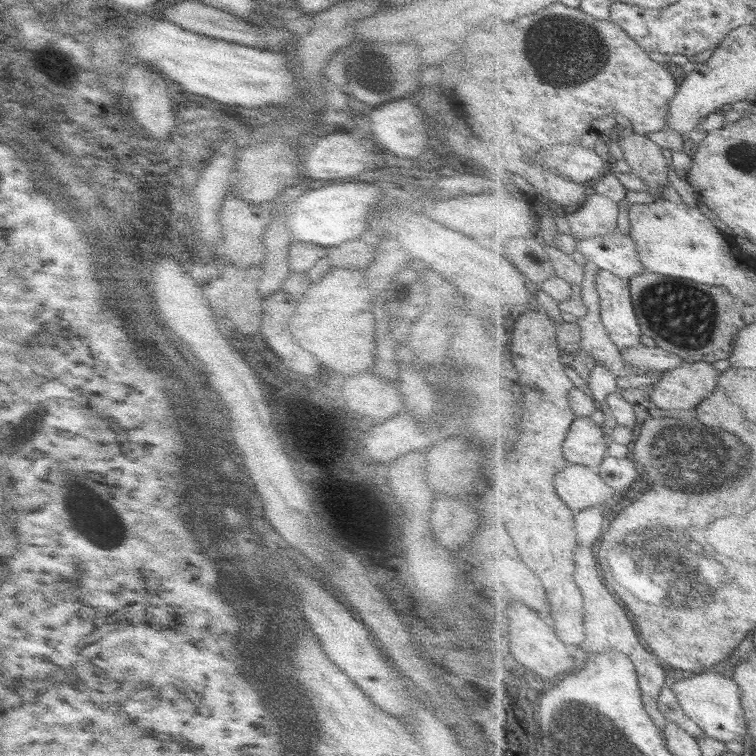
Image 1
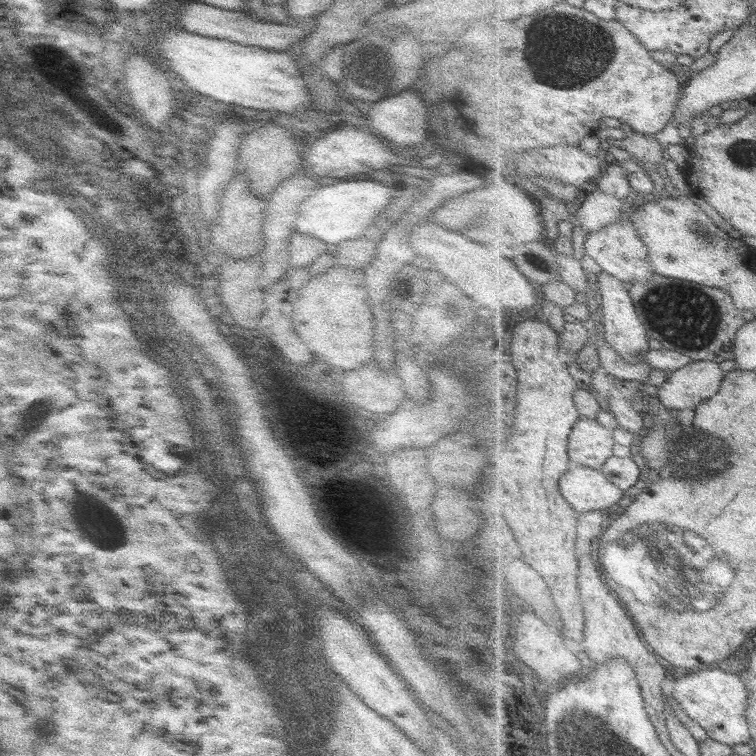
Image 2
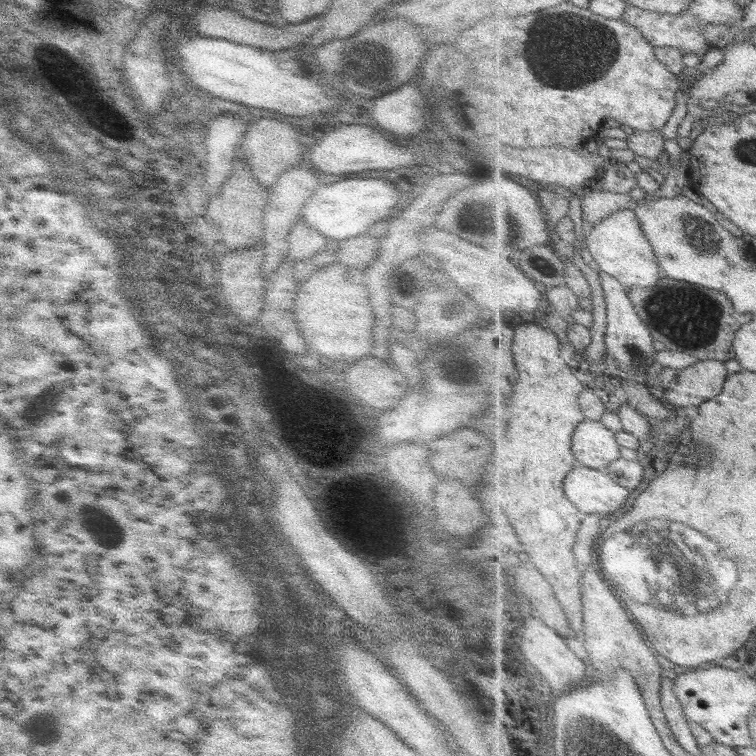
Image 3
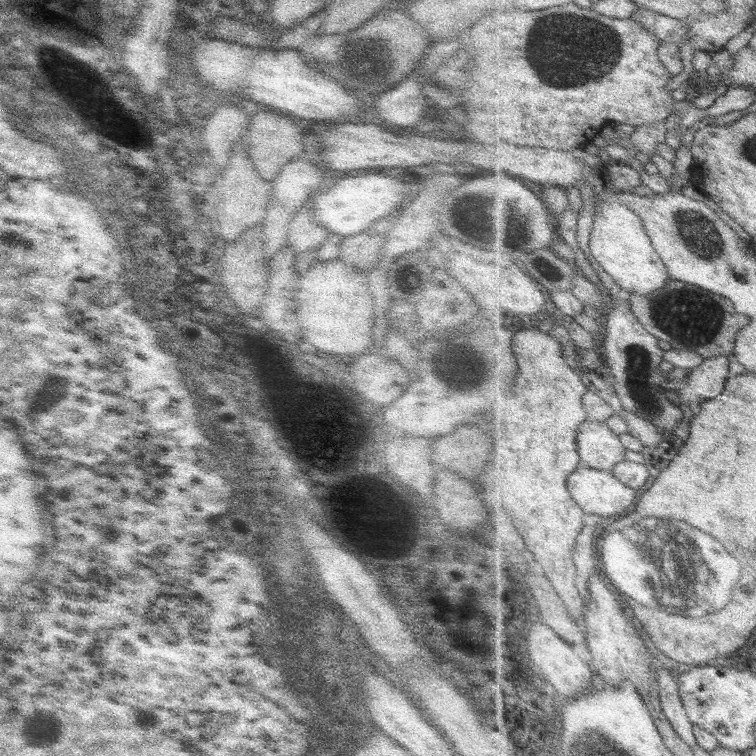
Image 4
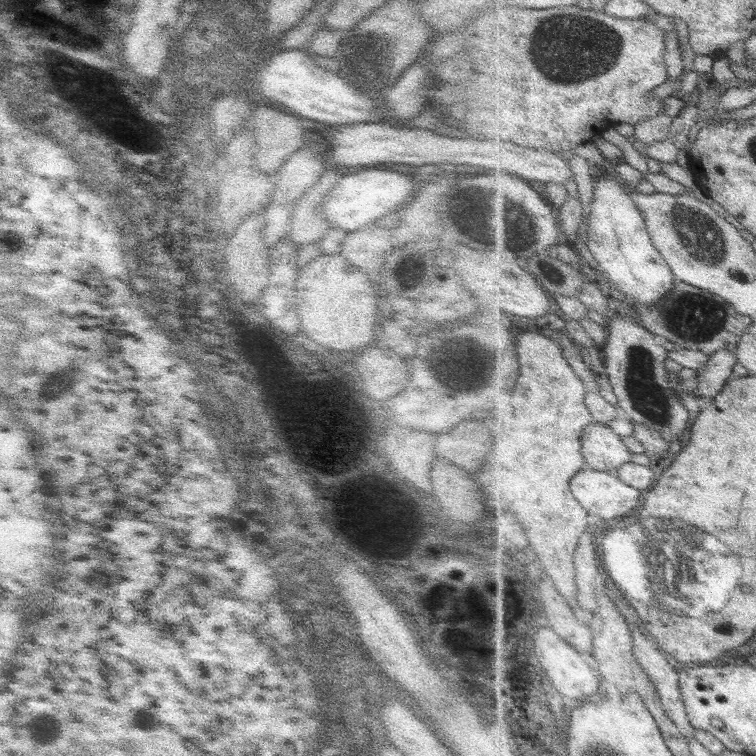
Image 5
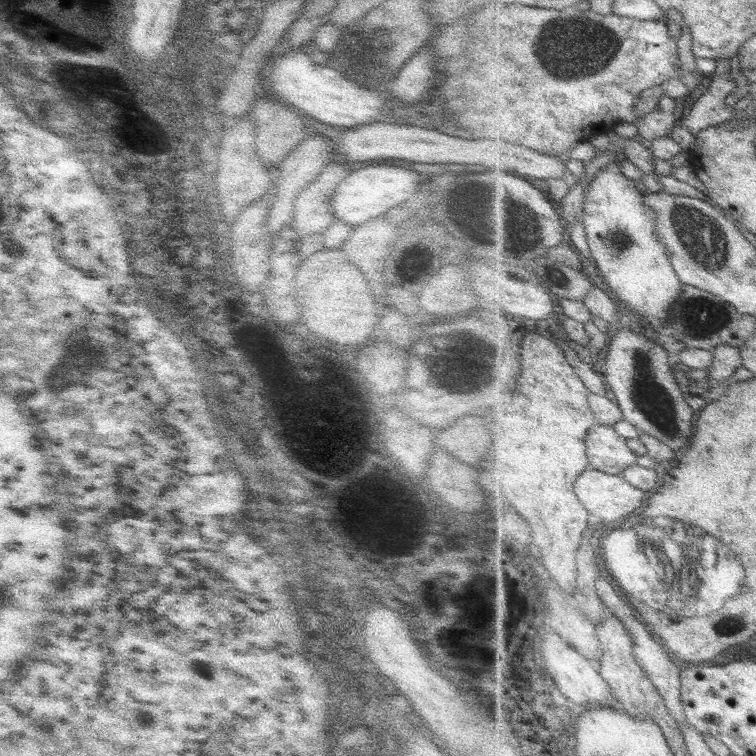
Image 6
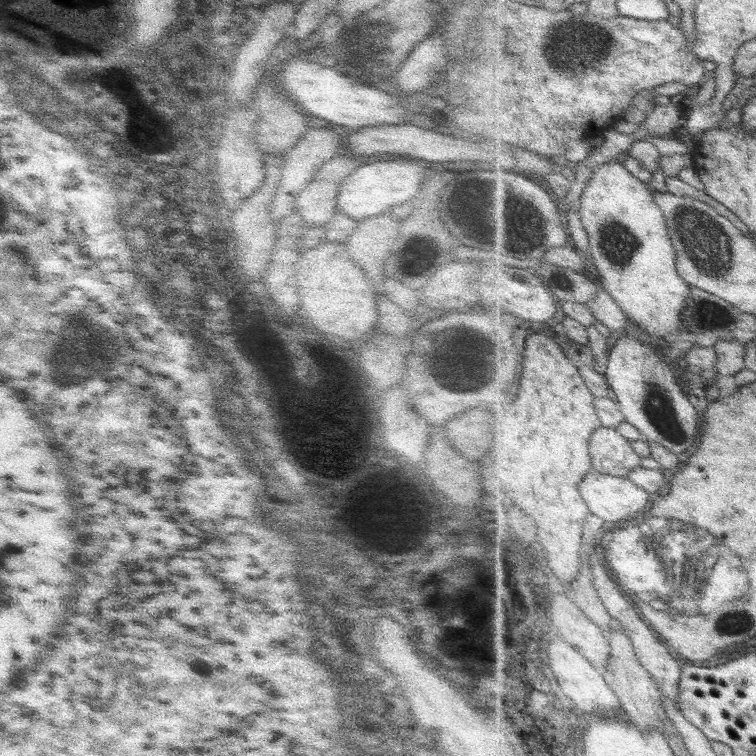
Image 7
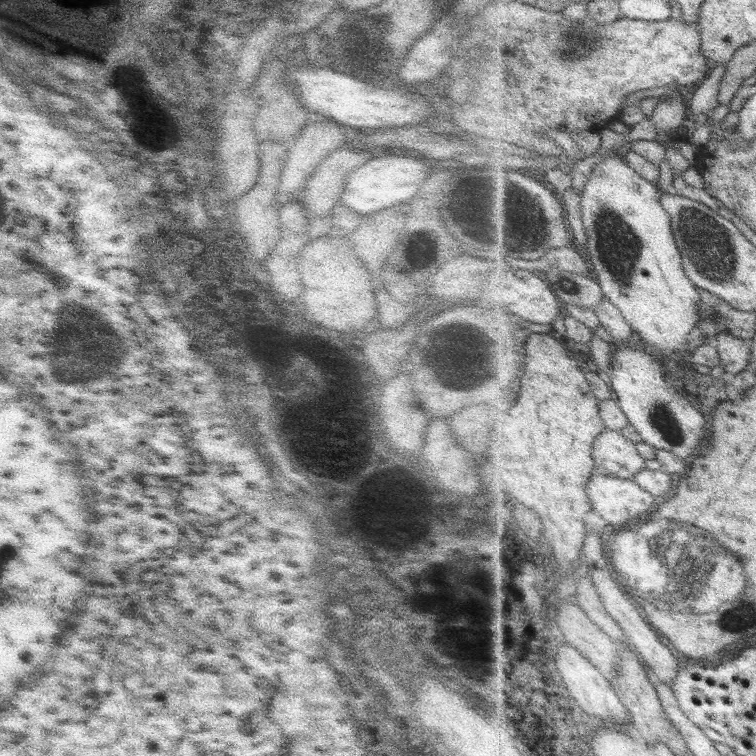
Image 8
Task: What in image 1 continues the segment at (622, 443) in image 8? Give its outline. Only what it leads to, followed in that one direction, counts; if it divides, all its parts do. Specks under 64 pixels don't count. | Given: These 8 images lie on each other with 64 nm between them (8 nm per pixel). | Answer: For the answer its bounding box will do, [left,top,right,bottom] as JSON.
[563,417,608,468]

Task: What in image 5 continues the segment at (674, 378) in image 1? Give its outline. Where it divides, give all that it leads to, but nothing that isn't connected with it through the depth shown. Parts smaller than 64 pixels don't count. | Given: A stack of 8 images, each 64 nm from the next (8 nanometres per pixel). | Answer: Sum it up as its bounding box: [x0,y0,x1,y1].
[693,350,739,397]

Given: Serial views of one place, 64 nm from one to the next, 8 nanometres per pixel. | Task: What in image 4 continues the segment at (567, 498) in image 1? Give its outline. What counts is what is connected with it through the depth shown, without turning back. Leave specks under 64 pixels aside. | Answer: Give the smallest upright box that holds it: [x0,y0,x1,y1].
[567,464,640,518]

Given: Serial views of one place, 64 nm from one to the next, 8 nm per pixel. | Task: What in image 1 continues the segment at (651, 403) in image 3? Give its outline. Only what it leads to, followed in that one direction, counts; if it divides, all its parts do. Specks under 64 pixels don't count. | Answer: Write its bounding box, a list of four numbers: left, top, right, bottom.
[596,270,643,350]

